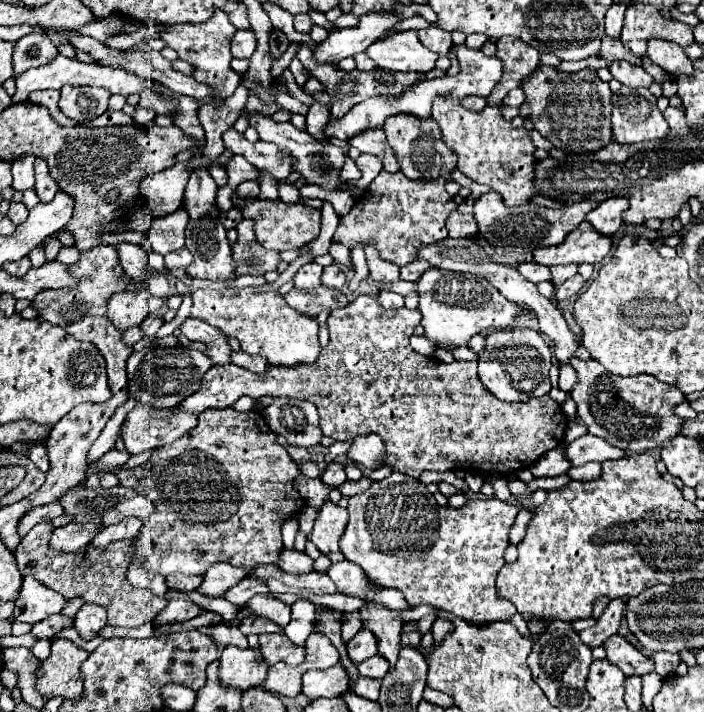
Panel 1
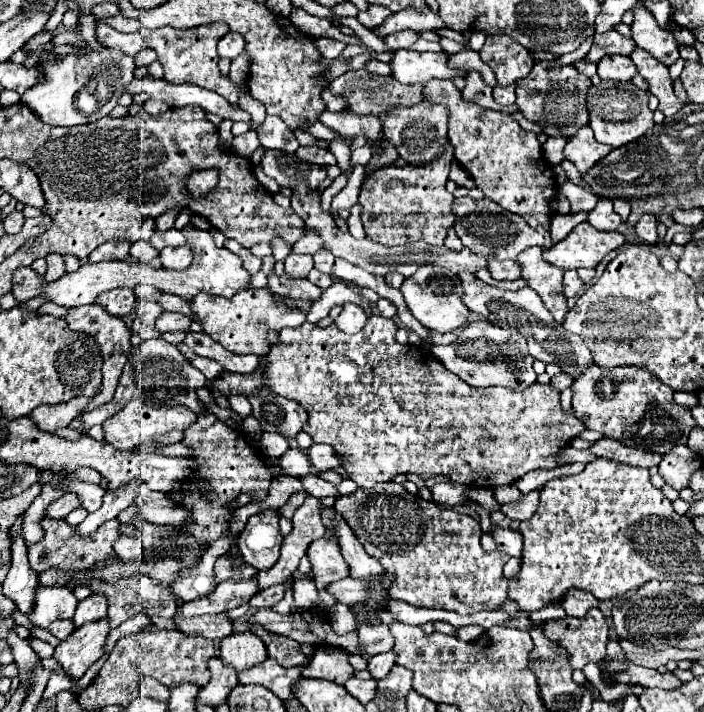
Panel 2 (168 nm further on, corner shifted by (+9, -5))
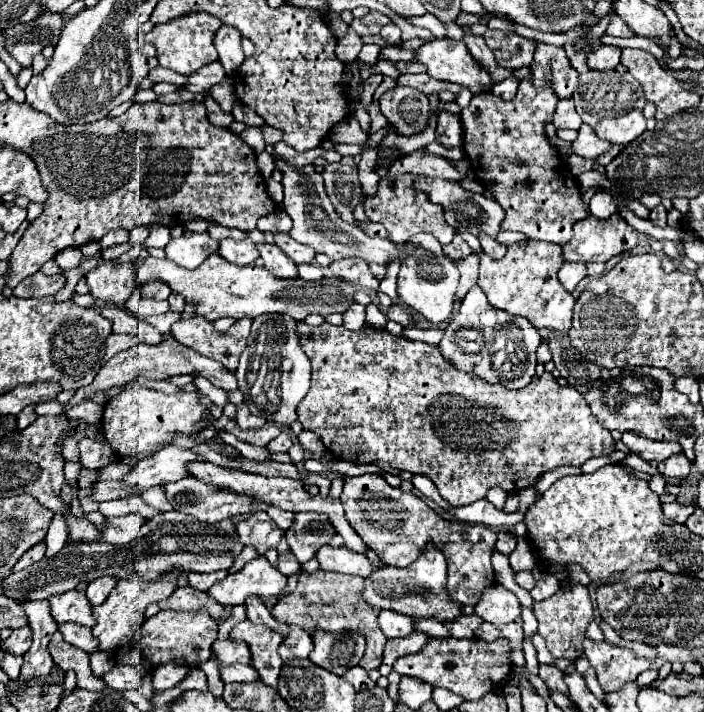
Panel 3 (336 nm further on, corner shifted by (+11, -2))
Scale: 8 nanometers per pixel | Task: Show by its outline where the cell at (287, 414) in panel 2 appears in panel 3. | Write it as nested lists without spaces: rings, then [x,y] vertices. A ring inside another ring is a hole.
[[[260,314],[252,322],[252,332],[246,340],[246,350],[236,368],[238,388],[252,414],[290,426],[296,416],[296,406],[310,388],[310,360],[300,346],[296,320],[286,314]]]

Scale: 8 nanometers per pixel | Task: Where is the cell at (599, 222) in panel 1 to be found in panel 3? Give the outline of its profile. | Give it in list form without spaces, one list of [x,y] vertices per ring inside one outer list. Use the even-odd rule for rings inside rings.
[[[598,192],[592,196],[590,200],[590,214],[596,216],[596,218],[610,218],[612,214],[616,214],[618,208],[616,208],[616,202],[614,198],[608,194],[608,192]]]

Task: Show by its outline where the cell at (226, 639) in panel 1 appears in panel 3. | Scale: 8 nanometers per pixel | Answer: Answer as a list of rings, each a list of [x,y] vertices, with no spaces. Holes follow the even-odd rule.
[[[189,585],[176,588],[176,594],[172,594],[172,598],[168,598],[168,600],[160,602],[158,606],[162,610],[206,610],[216,618],[216,622],[222,620],[222,610],[224,610],[206,592],[198,592]]]

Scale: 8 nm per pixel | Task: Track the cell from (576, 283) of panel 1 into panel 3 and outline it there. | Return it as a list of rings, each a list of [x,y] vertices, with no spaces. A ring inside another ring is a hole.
[[[564,262],[560,272],[558,272],[558,278],[562,282],[562,286],[568,290],[568,292],[574,292],[576,284],[586,278],[586,264],[582,262]]]

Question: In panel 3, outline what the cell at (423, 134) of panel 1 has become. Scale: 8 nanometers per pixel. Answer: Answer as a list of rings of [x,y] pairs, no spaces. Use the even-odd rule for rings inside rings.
[[[392,88],[380,96],[380,110],[390,124],[396,126],[398,134],[414,136],[428,124],[430,102],[424,92],[416,88]]]

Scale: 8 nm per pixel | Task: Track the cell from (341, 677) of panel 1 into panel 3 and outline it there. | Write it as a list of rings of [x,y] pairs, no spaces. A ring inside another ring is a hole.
[[[316,628],[312,632],[314,650],[310,660],[322,666],[328,672],[344,674],[348,668],[358,666],[360,658],[364,656],[366,640],[360,632],[326,632]]]

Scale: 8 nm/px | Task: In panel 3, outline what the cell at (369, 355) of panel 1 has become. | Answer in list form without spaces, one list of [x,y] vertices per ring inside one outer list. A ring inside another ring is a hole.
[[[298,322],[298,330],[300,330],[300,344],[312,362],[310,392],[304,396],[304,400],[297,407],[298,421],[304,426],[304,430],[316,432],[320,436],[320,440],[324,442],[326,450],[332,452],[338,460],[346,460],[346,462],[354,462],[354,464],[388,462],[392,468],[428,476],[436,484],[440,496],[444,500],[448,500],[452,506],[466,506],[466,504],[472,504],[480,498],[486,498],[486,494],[492,486],[500,486],[508,494],[518,494],[526,488],[532,488],[544,472],[550,472],[558,466],[582,466],[586,460],[590,460],[594,456],[610,456],[616,450],[614,440],[610,436],[610,430],[606,430],[598,424],[598,420],[590,412],[590,406],[586,404],[584,396],[578,390],[572,390],[572,386],[560,386],[556,382],[556,378],[552,376],[552,372],[544,372],[542,376],[534,376],[526,388],[508,390],[500,384],[488,384],[480,376],[466,374],[466,372],[458,370],[448,358],[442,356],[438,346],[430,346],[426,342],[412,342],[404,336],[394,338],[386,330],[366,326],[366,330],[352,332],[352,330],[346,330],[344,326],[330,326],[330,324],[306,326],[304,322]]]

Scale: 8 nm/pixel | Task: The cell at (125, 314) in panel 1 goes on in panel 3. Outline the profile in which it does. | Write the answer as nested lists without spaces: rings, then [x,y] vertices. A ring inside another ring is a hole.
[[[112,260],[102,262],[86,274],[86,282],[94,298],[122,306],[134,290],[134,264]]]

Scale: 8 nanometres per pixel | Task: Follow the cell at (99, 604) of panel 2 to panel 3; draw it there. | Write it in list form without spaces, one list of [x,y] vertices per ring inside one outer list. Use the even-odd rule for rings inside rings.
[[[100,576],[96,580],[92,580],[86,588],[86,596],[90,600],[92,606],[98,606],[100,602],[104,602],[104,598],[108,598],[108,594],[112,592],[112,588],[116,586],[116,578],[108,578],[108,576]]]

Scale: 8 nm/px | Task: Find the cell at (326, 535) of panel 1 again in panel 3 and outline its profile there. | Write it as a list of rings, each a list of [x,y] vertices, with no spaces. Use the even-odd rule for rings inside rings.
[[[324,546],[324,550],[320,550],[316,554],[316,558],[320,560],[320,568],[322,570],[332,570],[332,572],[342,572],[342,574],[358,574],[368,578],[378,566],[374,562],[368,560],[366,554],[360,552],[352,552],[346,546]]]

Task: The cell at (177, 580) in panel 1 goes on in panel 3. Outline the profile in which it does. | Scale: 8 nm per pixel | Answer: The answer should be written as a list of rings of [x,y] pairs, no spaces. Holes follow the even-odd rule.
[[[210,572],[210,574],[190,574],[188,580],[190,580],[190,586],[200,590],[200,592],[206,592],[212,584],[216,584],[218,580],[226,578],[228,572]]]

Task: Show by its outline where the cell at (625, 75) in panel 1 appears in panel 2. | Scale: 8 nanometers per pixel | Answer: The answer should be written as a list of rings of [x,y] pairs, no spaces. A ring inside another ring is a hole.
[[[610,55],[598,63],[598,75],[604,81],[632,81],[636,73],[636,65],[630,61],[630,57]]]

